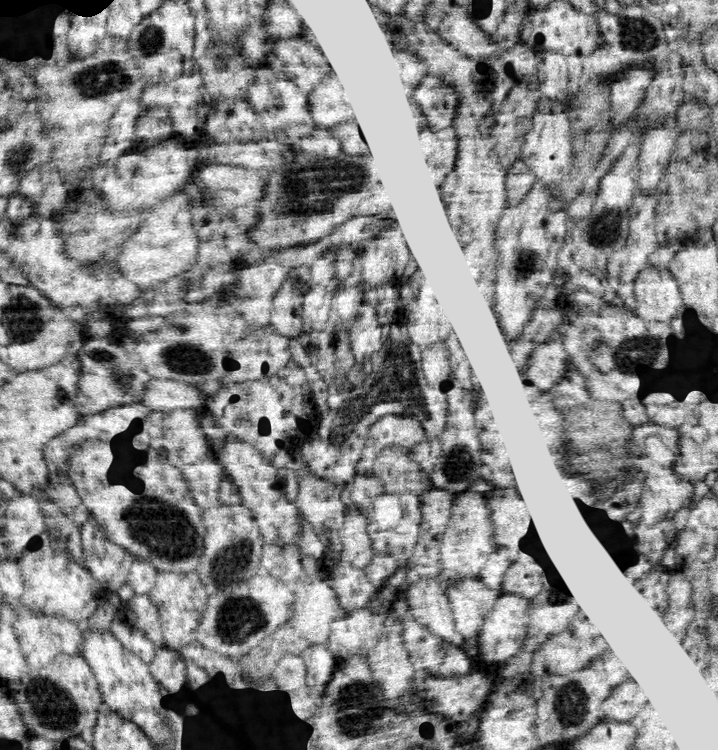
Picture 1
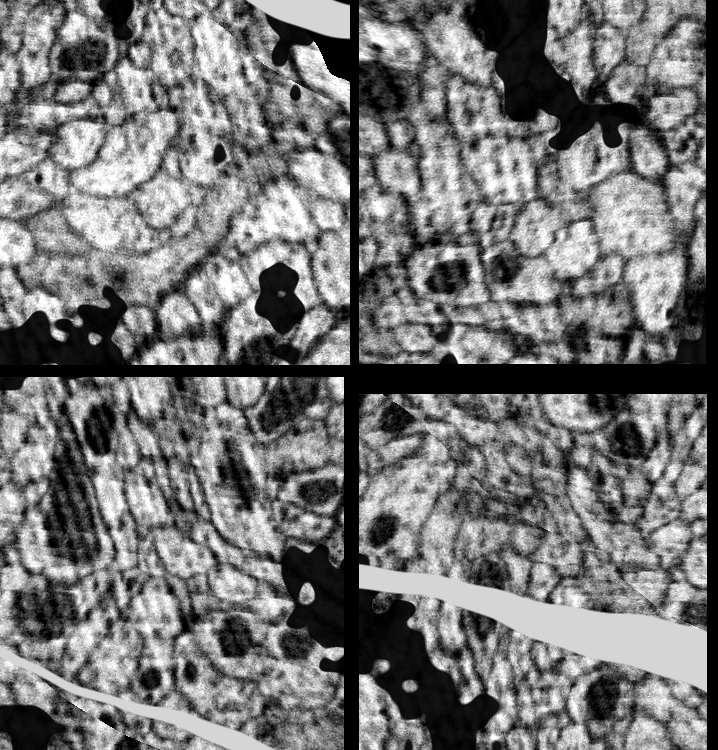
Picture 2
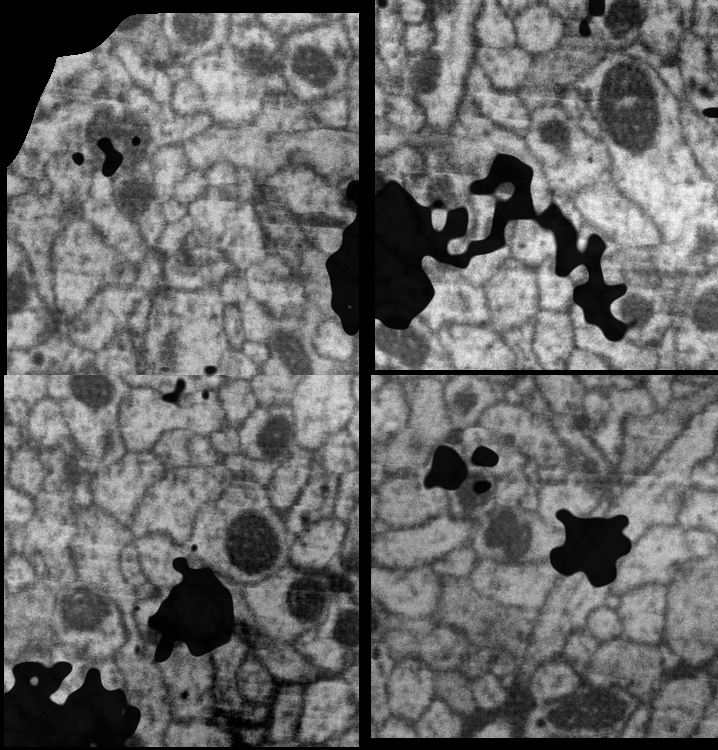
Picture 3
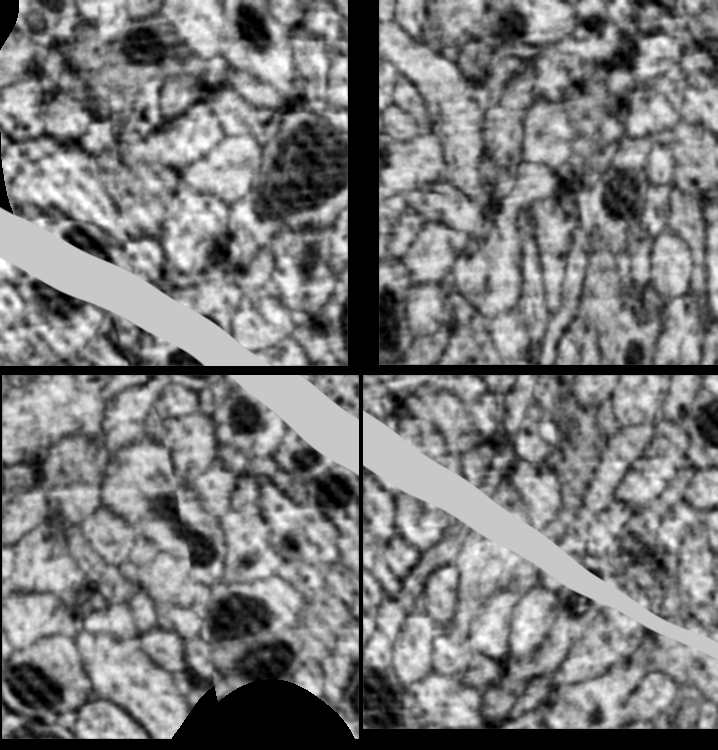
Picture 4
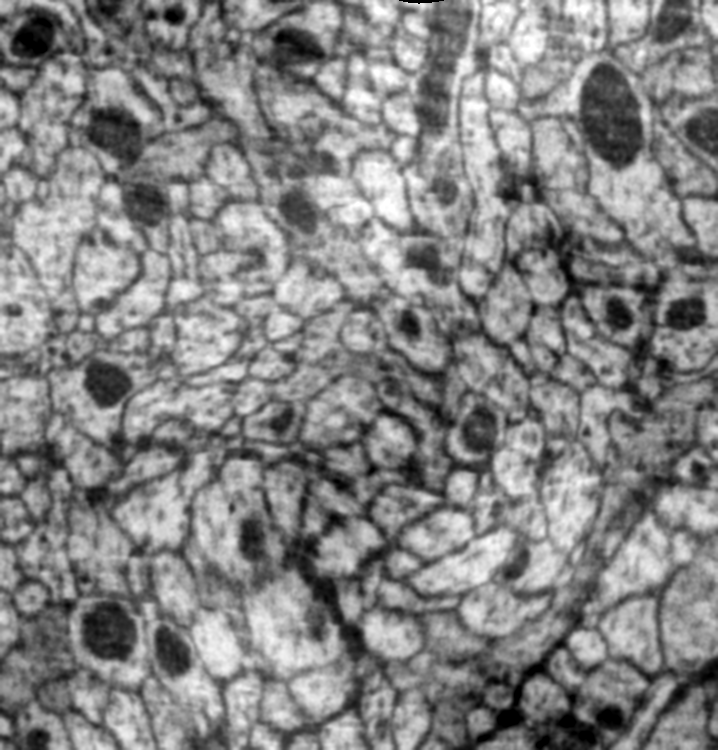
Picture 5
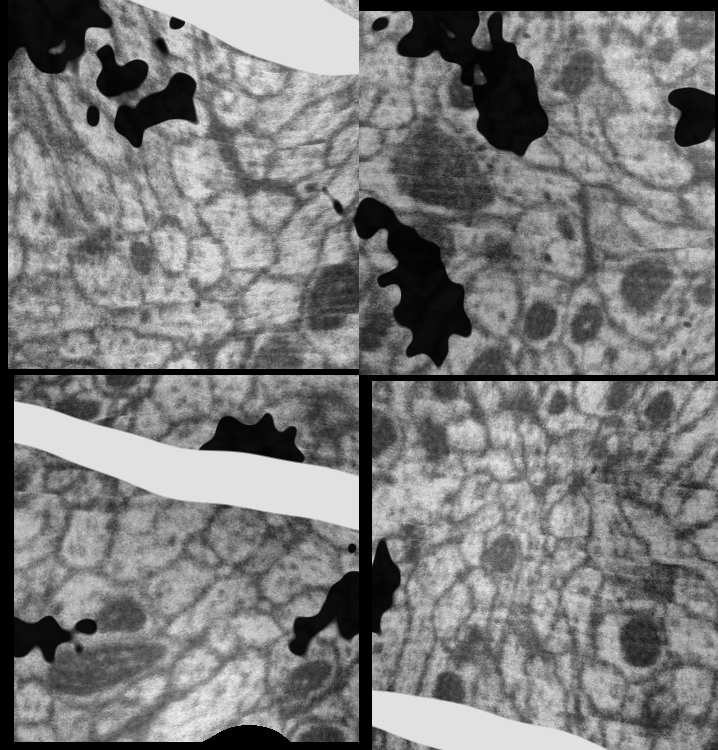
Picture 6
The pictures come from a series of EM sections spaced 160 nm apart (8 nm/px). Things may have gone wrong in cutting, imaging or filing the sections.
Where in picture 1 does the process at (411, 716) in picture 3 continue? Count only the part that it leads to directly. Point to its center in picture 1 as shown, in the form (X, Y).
(289, 673)

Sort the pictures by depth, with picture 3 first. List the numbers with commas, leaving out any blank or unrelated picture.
3, 5, 2, 6, 4, 1

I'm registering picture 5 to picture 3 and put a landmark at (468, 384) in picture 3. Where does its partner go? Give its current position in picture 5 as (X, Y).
(487, 401)

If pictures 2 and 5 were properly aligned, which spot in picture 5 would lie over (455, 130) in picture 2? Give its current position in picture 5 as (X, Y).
(80, 476)

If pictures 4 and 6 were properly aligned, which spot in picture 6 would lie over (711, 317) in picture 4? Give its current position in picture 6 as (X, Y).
(406, 664)

